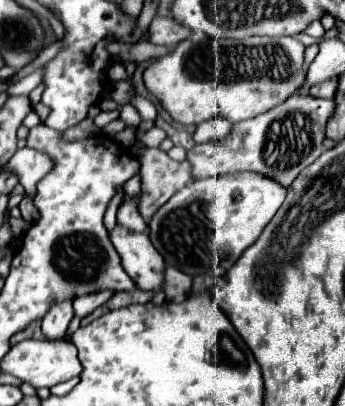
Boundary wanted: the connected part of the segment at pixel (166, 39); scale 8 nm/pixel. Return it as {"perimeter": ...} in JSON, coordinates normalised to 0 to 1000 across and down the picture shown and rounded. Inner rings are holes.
{"perimeter":[[[452,42],[435,57],[435,101],[452,111],[510,111],[539,96],[557,76],[533,62],[504,57],[499,42]]]}

